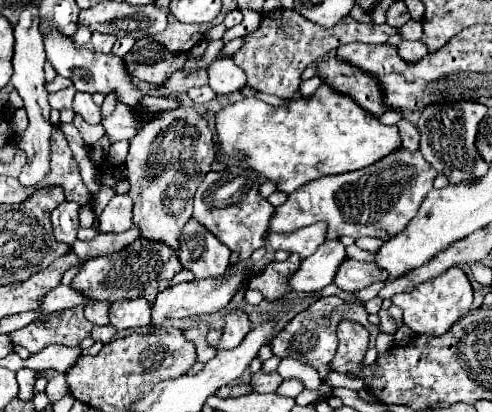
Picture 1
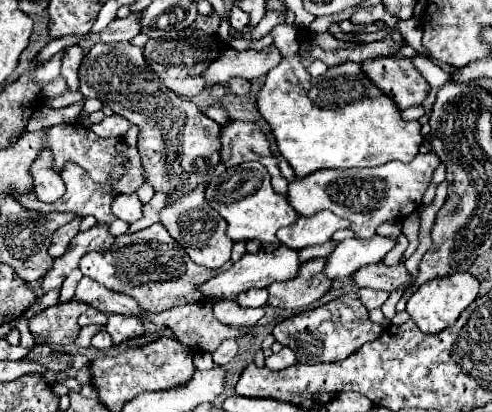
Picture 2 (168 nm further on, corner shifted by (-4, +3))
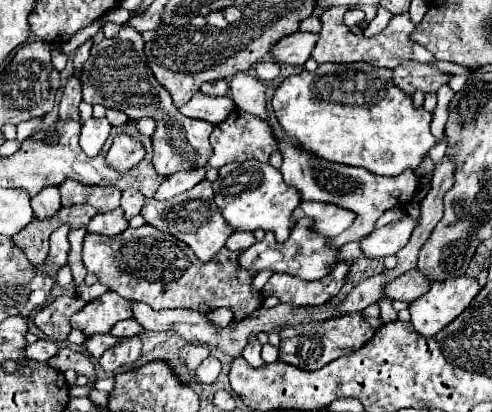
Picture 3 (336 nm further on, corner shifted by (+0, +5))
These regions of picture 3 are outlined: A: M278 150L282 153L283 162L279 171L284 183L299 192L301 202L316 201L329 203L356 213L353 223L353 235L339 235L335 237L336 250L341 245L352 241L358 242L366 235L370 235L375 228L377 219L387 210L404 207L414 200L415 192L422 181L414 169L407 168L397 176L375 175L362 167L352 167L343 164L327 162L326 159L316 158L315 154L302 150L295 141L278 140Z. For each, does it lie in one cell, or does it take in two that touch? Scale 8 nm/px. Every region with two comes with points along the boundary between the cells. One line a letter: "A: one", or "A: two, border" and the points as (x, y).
A: one

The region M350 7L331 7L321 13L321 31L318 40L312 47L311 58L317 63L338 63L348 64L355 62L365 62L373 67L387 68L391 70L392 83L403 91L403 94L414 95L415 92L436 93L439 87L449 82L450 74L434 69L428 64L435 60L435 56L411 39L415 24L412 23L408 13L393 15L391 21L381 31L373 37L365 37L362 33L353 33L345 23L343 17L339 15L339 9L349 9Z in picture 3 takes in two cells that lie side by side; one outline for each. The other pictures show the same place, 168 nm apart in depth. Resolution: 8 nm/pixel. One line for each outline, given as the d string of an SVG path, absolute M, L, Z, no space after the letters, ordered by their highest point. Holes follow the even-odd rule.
M331 7L321 13L321 31L318 40L312 47L311 58L317 63L338 63L348 64L355 62L365 62L373 67L387 68L393 70L401 63L416 61L418 63L429 64L435 60L435 56L411 39L415 24L412 23L408 13L393 15L391 21L381 31L373 37L365 37L362 33L353 33L345 23L343 17L339 15L339 9L349 9L350 7Z
M410 61L401 63L391 70L392 83L403 94L414 95L415 92L436 93L439 87L449 82L450 74L434 69L428 64Z

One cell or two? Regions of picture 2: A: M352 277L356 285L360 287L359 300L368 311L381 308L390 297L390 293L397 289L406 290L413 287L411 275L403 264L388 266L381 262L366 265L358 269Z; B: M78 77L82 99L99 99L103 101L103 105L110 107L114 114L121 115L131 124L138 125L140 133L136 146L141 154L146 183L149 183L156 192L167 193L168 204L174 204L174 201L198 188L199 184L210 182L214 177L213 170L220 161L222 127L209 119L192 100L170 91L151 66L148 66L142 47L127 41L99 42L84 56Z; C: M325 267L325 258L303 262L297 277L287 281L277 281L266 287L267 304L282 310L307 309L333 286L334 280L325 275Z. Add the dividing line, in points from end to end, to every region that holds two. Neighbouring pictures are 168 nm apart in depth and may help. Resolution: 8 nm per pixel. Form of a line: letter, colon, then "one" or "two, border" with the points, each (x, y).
A: two, border (360, 288), (368, 287), (385, 290), (389, 294)
B: one
C: one

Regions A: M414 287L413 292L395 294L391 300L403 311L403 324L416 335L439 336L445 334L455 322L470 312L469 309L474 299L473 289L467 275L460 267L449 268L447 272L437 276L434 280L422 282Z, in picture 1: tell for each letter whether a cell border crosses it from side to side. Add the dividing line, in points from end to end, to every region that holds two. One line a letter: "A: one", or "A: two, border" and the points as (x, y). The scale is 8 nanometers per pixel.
A: one

